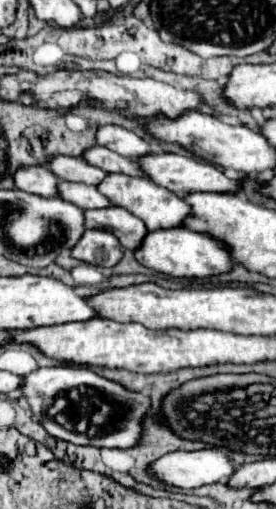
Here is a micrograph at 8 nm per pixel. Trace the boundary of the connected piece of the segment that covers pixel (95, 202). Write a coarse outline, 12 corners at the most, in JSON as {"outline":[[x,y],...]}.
{"outline":[[66,180],[62,200],[82,210],[100,210],[112,202],[96,186]]}

